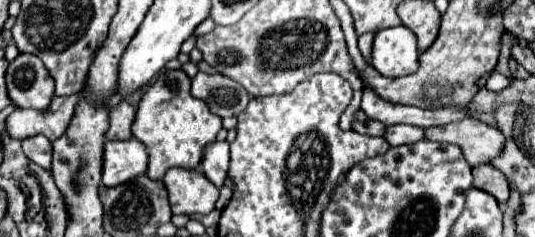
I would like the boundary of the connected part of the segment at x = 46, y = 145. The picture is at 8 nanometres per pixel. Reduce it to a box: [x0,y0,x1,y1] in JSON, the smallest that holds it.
[22,135,52,171]

